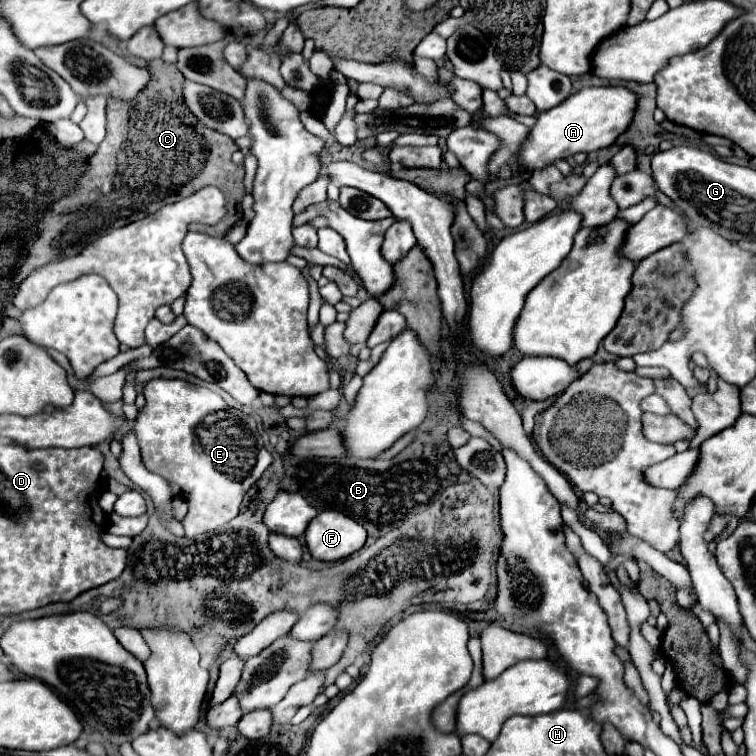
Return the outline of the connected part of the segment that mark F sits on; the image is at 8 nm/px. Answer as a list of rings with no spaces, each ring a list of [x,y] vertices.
[[[321,511],[307,527],[307,549],[315,559],[337,561],[349,557],[365,545],[365,529],[351,517],[337,511]]]

